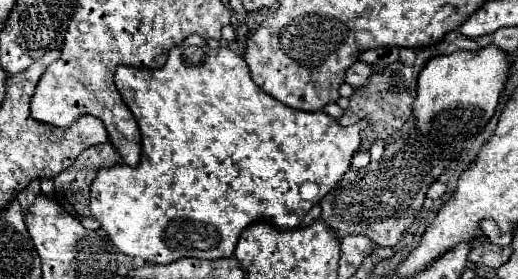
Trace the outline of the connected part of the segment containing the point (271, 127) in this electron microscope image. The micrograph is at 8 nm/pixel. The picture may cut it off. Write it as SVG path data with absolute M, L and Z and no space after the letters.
M197 35L189 37L181 45L173 47L169 51L165 67L161 67L161 69L137 69L131 65L117 65L115 85L117 85L123 101L127 103L127 107L131 109L131 113L137 119L137 125L143 135L143 153L141 153L141 161L137 167L129 167L129 165L121 165L121 163L113 165L113 167L101 167L101 171L97 173L97 179L93 179L89 207L91 207L91 215L101 223L101 229L109 235L109 241L121 253L131 255L131 257L141 257L147 263L173 263L183 257L197 257L197 259L231 257L241 231L247 225L251 225L255 221L263 221L263 219L279 229L298 227L308 211L341 181L345 171L349 171L351 157L359 149L359 141L361 141L359 133L365 127L365 121L357 121L355 125L341 127L333 117L329 117L323 111L309 113L309 111L291 109L291 107L283 105L281 101L273 99L261 87L257 87L253 83L253 79L249 75L249 67L237 51L231 51L225 47L211 49L205 43L205 39L201 39Z

